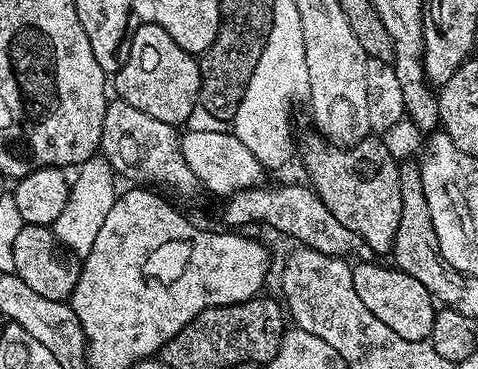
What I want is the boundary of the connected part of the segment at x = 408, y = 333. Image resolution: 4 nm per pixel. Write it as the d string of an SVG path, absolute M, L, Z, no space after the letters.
M360 261L352 267L354 293L358 293L362 305L366 305L366 309L370 309L370 313L374 313L374 317L378 317L378 321L386 325L386 329L394 329L398 337L419 343L431 340L438 307L426 285L395 265L383 267L376 262Z

